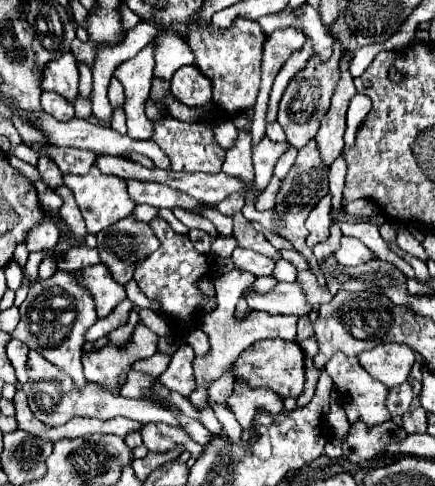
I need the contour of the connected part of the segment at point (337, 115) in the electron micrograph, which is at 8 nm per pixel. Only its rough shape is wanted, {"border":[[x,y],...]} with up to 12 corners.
{"border":[[349,64],[315,136],[321,160],[331,166],[343,152],[345,116],[355,96]]}

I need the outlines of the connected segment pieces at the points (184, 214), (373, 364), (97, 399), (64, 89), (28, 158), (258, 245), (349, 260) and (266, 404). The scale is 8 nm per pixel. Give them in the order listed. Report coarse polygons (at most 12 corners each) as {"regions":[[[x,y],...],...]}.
{"regions":[[[175,208],[173,214],[187,228],[199,228],[209,236],[219,236],[209,220],[195,212]],[[381,344],[358,356],[377,380],[397,386],[407,380],[415,352]],[[29,352],[29,408],[49,428],[73,416],[167,422],[145,398],[119,402],[95,384],[77,390],[63,370]],[[71,52],[45,64],[43,90],[73,104],[77,96],[75,56]],[[25,144],[12,146],[9,155],[36,166],[40,154]],[[241,212],[233,216],[239,246],[281,259],[279,250],[245,220]],[[341,238],[339,264],[357,266],[375,254],[357,238]],[[235,380],[227,406],[241,428],[257,410],[279,414],[283,400],[271,388],[247,388]]]}

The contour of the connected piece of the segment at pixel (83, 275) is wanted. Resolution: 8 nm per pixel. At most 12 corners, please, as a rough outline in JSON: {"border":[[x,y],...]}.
{"border":[[105,264],[77,270],[105,318],[127,298]]}

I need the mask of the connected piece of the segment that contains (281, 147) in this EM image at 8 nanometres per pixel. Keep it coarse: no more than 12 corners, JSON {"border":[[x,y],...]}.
{"border":[[263,138],[253,148],[255,192],[265,190],[287,142]]}

